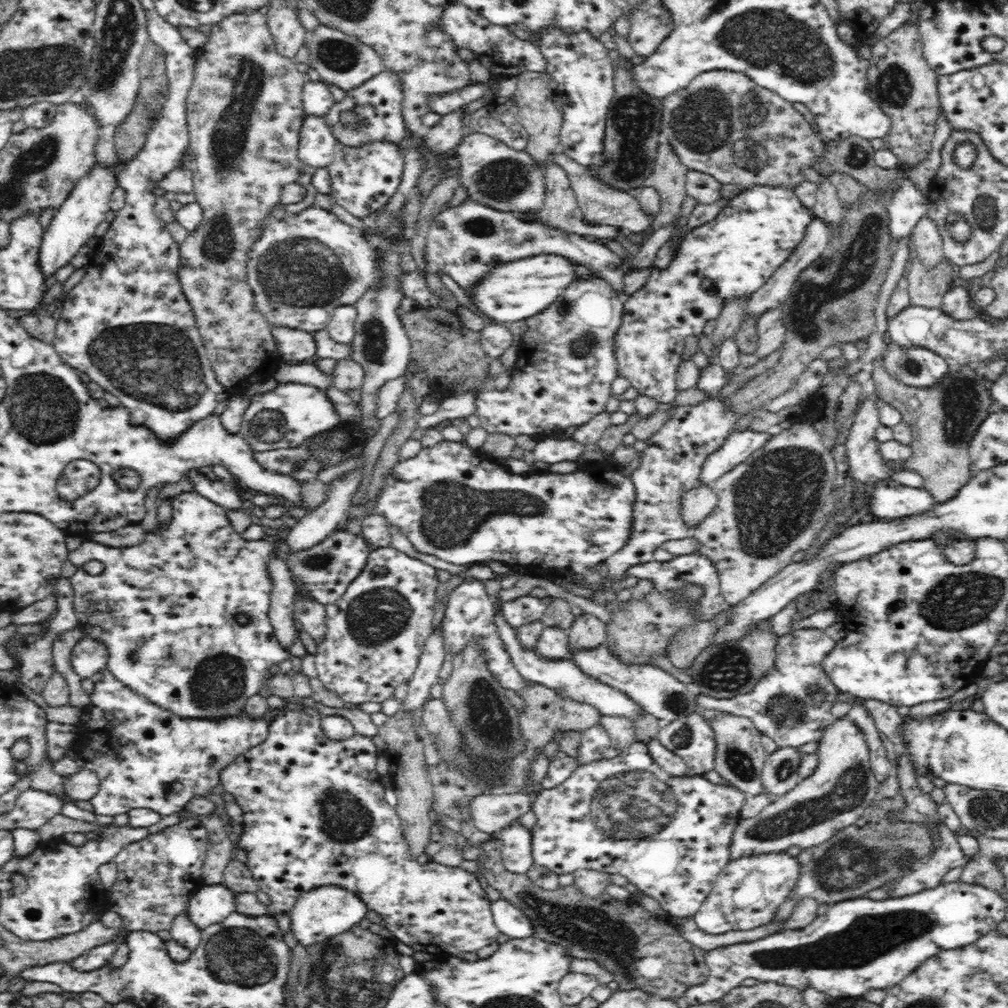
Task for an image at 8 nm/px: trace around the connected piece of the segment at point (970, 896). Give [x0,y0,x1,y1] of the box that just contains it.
[683,880,1007,1005]

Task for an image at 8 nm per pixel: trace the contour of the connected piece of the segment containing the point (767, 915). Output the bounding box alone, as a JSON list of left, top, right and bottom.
[692,852,801,934]

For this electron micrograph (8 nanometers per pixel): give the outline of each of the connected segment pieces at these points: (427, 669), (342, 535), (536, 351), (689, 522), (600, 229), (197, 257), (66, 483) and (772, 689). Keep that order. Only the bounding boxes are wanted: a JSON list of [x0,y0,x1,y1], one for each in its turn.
[[400,627,447,713],[280,529,369,606],[475,273,623,437],[681,484,718,528],[537,162,624,239],[177,10,319,392],[56,459,101,502],[698,627,841,748]]

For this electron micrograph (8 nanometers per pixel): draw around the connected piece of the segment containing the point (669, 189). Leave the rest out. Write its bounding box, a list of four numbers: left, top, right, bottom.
[649,142,688,229]

